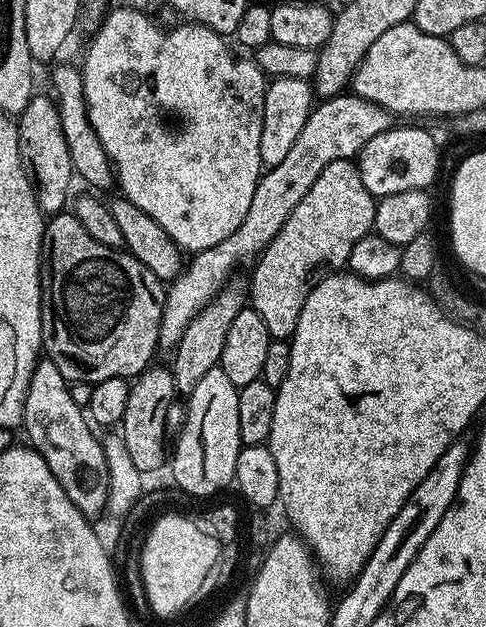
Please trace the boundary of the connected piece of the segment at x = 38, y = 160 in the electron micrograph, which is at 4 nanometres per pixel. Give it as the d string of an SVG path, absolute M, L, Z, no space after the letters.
M41 93L30 96L25 109L17 116L18 148L22 154L22 165L26 168L34 185L34 196L47 216L57 215L67 206L66 190L70 187L72 168L69 147L65 143L64 129L61 127L61 113L53 98Z

